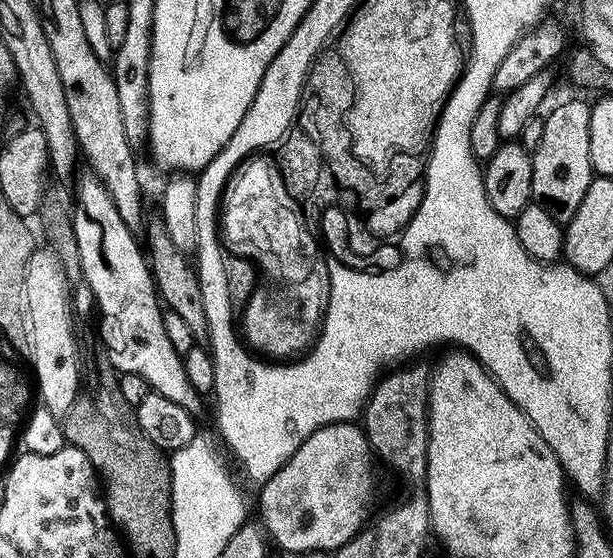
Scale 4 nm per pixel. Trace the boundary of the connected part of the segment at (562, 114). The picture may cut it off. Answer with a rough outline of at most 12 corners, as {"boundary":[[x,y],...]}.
{"boundary":[[590,104],[544,116],[533,199],[563,225],[595,178]]}

